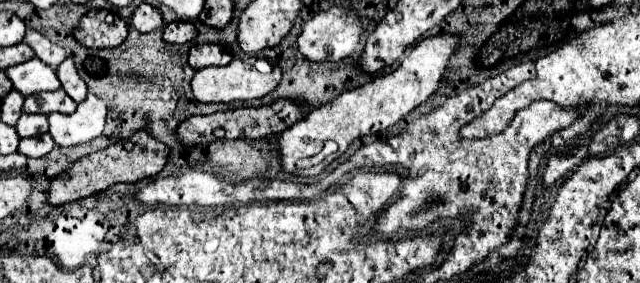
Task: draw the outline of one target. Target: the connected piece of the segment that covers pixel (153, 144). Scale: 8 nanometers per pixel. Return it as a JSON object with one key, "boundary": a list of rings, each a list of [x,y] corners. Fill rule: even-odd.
{"boundary":[[[147,127],[135,131],[129,139],[125,139],[129,143],[135,145],[135,149],[131,153],[127,153],[123,149],[123,143],[115,143],[103,151],[97,151],[93,155],[81,157],[71,169],[63,171],[59,177],[55,177],[51,181],[51,189],[47,193],[49,203],[51,205],[61,205],[61,203],[69,203],[69,201],[77,201],[83,197],[89,197],[93,193],[105,191],[107,187],[115,185],[115,183],[137,183],[145,177],[153,177],[157,175],[169,161],[169,153],[171,149],[161,143],[159,139],[155,139]]]}

